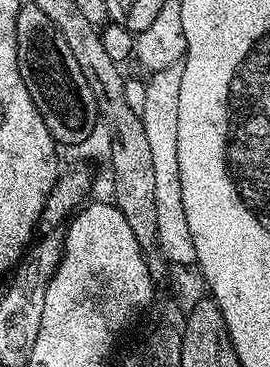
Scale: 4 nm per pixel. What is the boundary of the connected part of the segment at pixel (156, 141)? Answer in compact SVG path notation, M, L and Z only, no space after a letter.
M181 60L149 76L144 86L146 98L140 116L146 137L149 138L150 154L153 155L159 250L171 264L193 266L196 263L196 250L194 239L190 234L190 225L186 222L186 213L182 206L181 178L178 175L177 157L179 90L184 68L185 65Z

